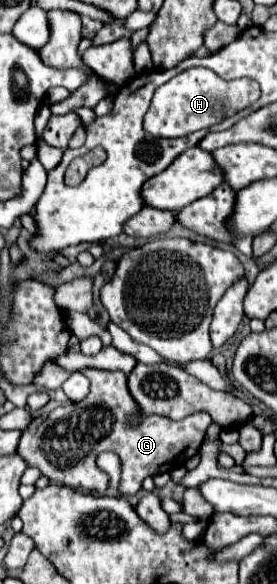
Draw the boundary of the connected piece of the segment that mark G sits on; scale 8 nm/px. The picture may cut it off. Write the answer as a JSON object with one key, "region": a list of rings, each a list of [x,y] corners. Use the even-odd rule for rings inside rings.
{"region":[[[84,370],[90,376],[90,394],[80,402],[80,422],[78,412],[58,412],[54,410],[48,418],[34,418],[32,424],[22,432],[18,454],[26,458],[28,466],[40,470],[50,482],[56,484],[76,484],[84,490],[98,490],[100,494],[108,488],[108,474],[96,466],[96,456],[104,450],[112,450],[122,460],[122,494],[136,494],[142,488],[146,476],[174,470],[174,466],[184,466],[202,446],[206,428],[210,426],[210,416],[206,412],[190,414],[184,420],[170,420],[164,416],[142,416],[140,424],[130,424],[128,418],[138,410],[132,394],[126,386],[126,374],[104,372],[104,370]],[[50,450],[50,452],[44,452]]]}

